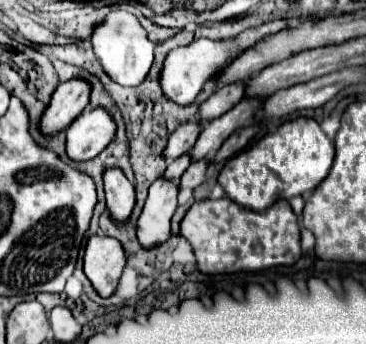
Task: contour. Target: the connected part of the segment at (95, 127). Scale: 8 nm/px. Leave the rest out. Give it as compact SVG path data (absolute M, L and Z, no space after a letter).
M105 107L87 109L67 127L67 155L75 161L93 159L113 141L115 133L117 123Z

